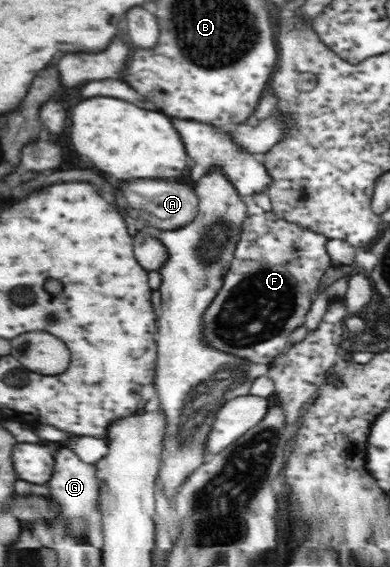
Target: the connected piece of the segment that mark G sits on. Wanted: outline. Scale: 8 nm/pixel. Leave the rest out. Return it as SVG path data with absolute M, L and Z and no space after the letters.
M61 447L57 453L55 453L55 473L53 473L53 479L49 483L52 498L56 499L57 503L61 505L63 513L62 517L69 522L70 535L77 537L83 537L88 535L89 523L91 519L97 515L97 501L100 497L100 485L97 479L96 464L83 463L80 457L77 457L71 449L67 447Z

